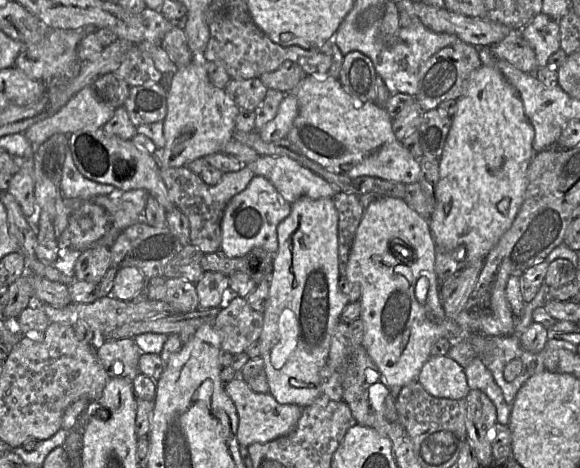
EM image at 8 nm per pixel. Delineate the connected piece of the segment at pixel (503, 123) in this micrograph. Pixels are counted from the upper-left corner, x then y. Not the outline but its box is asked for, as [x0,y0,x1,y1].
[429,65,534,268]

